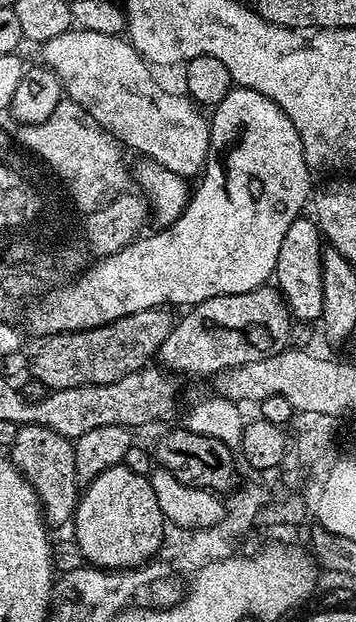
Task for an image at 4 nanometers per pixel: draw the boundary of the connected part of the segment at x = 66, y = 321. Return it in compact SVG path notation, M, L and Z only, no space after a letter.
M235 86L230 90L228 97L213 107L209 120L210 148L200 176L202 184L193 188L178 220L158 229L162 231L155 235L135 239L115 255L101 256L73 281L52 288L30 311L30 327L38 337L108 325L120 317L153 307L194 308L209 298L256 291L274 279L276 257L280 257L284 233L288 233L288 225L305 212L302 211L305 207L307 210L312 199L312 169L306 163L300 133L296 133L296 125L288 121L288 113L284 113L276 101L247 87Z

